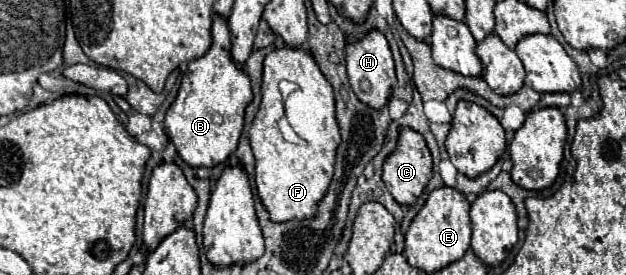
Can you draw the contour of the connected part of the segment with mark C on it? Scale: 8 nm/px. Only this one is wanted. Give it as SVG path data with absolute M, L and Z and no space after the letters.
M400 129L400 139L398 139L398 147L396 151L386 159L384 163L384 183L390 191L390 195L398 201L398 205L414 205L414 201L422 195L422 191L426 189L428 181L432 177L432 157L430 151L426 147L426 141L420 133L412 131L412 129Z

